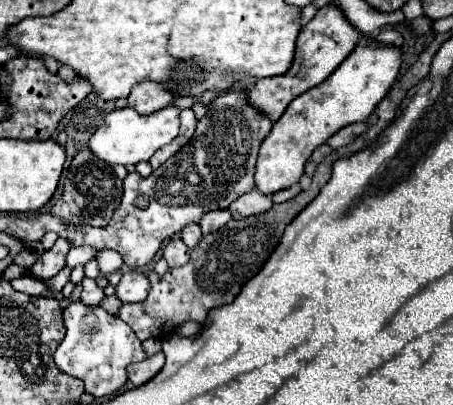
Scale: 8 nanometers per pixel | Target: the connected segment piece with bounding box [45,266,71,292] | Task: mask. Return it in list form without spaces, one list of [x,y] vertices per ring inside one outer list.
[[[63,266],[63,268],[61,268],[61,272],[59,272],[57,276],[53,276],[53,278],[49,278],[49,280],[45,280],[47,288],[49,288],[51,292],[61,292],[61,288],[69,282],[69,274],[71,274],[71,268],[69,268],[69,266]]]

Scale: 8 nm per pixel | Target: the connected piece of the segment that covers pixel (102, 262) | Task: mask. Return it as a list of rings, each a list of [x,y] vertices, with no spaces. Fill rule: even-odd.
[[[99,250],[97,252],[97,262],[99,262],[101,274],[105,274],[105,276],[115,272],[115,270],[119,270],[123,266],[123,258],[115,250]]]

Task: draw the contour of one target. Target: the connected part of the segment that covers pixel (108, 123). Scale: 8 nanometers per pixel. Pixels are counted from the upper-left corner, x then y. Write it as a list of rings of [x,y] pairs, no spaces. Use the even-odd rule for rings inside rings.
[[[167,106],[159,112],[153,112],[151,116],[141,116],[131,108],[113,110],[105,122],[95,130],[95,134],[89,138],[87,148],[109,166],[129,166],[137,164],[141,160],[149,160],[159,148],[169,144],[179,132],[179,108]]]

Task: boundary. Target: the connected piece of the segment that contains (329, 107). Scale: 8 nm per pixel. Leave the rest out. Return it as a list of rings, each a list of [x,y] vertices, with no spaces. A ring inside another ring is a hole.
[[[367,38],[339,64],[339,68],[319,86],[297,96],[277,120],[259,148],[259,158],[255,166],[255,186],[263,194],[273,194],[277,190],[289,188],[299,182],[303,166],[311,152],[323,144],[329,136],[347,124],[363,122],[375,106],[385,98],[401,70],[401,50],[393,44],[381,44]]]

